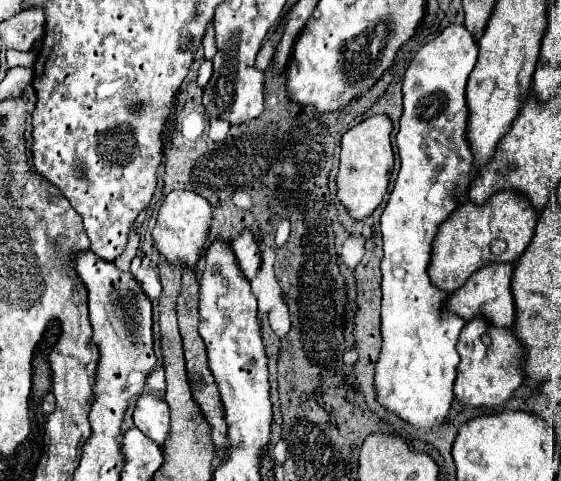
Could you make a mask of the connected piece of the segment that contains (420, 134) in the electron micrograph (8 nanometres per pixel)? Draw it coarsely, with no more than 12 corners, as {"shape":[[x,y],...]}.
{"shape":[[445,27],[403,79],[381,215],[379,403],[433,429],[465,319],[429,283],[467,195],[477,41]]}

